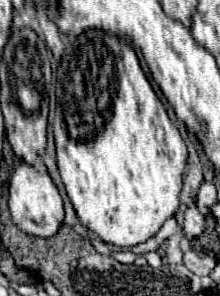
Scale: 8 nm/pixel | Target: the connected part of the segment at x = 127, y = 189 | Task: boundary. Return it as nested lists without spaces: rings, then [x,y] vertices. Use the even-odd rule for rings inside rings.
[[[88,30],[72,38],[56,76],[56,118],[62,120],[68,136],[66,146],[56,148],[58,170],[80,222],[88,230],[96,232],[104,242],[118,248],[146,242],[170,216],[174,216],[180,204],[188,150],[178,128],[170,122],[166,108],[142,72],[134,48],[126,42],[120,44],[120,38],[114,34]]]

